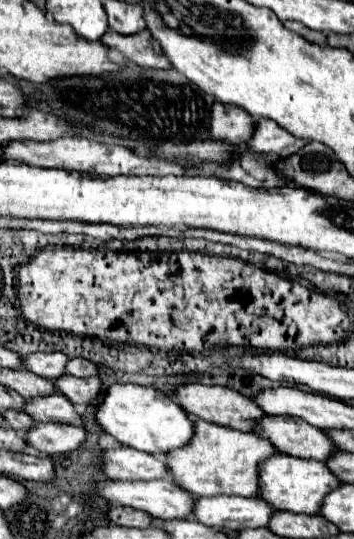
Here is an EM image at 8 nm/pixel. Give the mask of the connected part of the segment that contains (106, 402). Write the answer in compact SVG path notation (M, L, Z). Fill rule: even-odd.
M132 383L110 385L96 405L94 419L102 427L102 431L112 435L118 443L150 455L164 455L170 449L186 445L192 439L194 431L194 419L188 417L186 411L168 395L162 395L152 387Z

